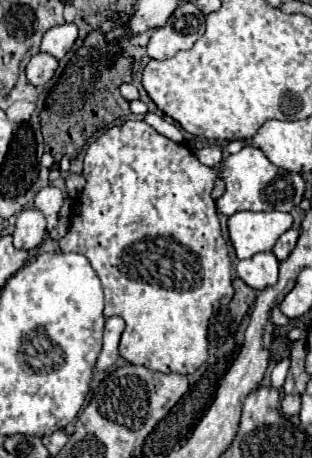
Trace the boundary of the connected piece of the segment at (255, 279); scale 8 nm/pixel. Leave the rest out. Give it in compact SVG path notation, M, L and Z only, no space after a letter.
M256 253L250 259L238 261L236 265L238 277L252 289L262 291L264 287L270 287L278 279L278 261L274 253Z

